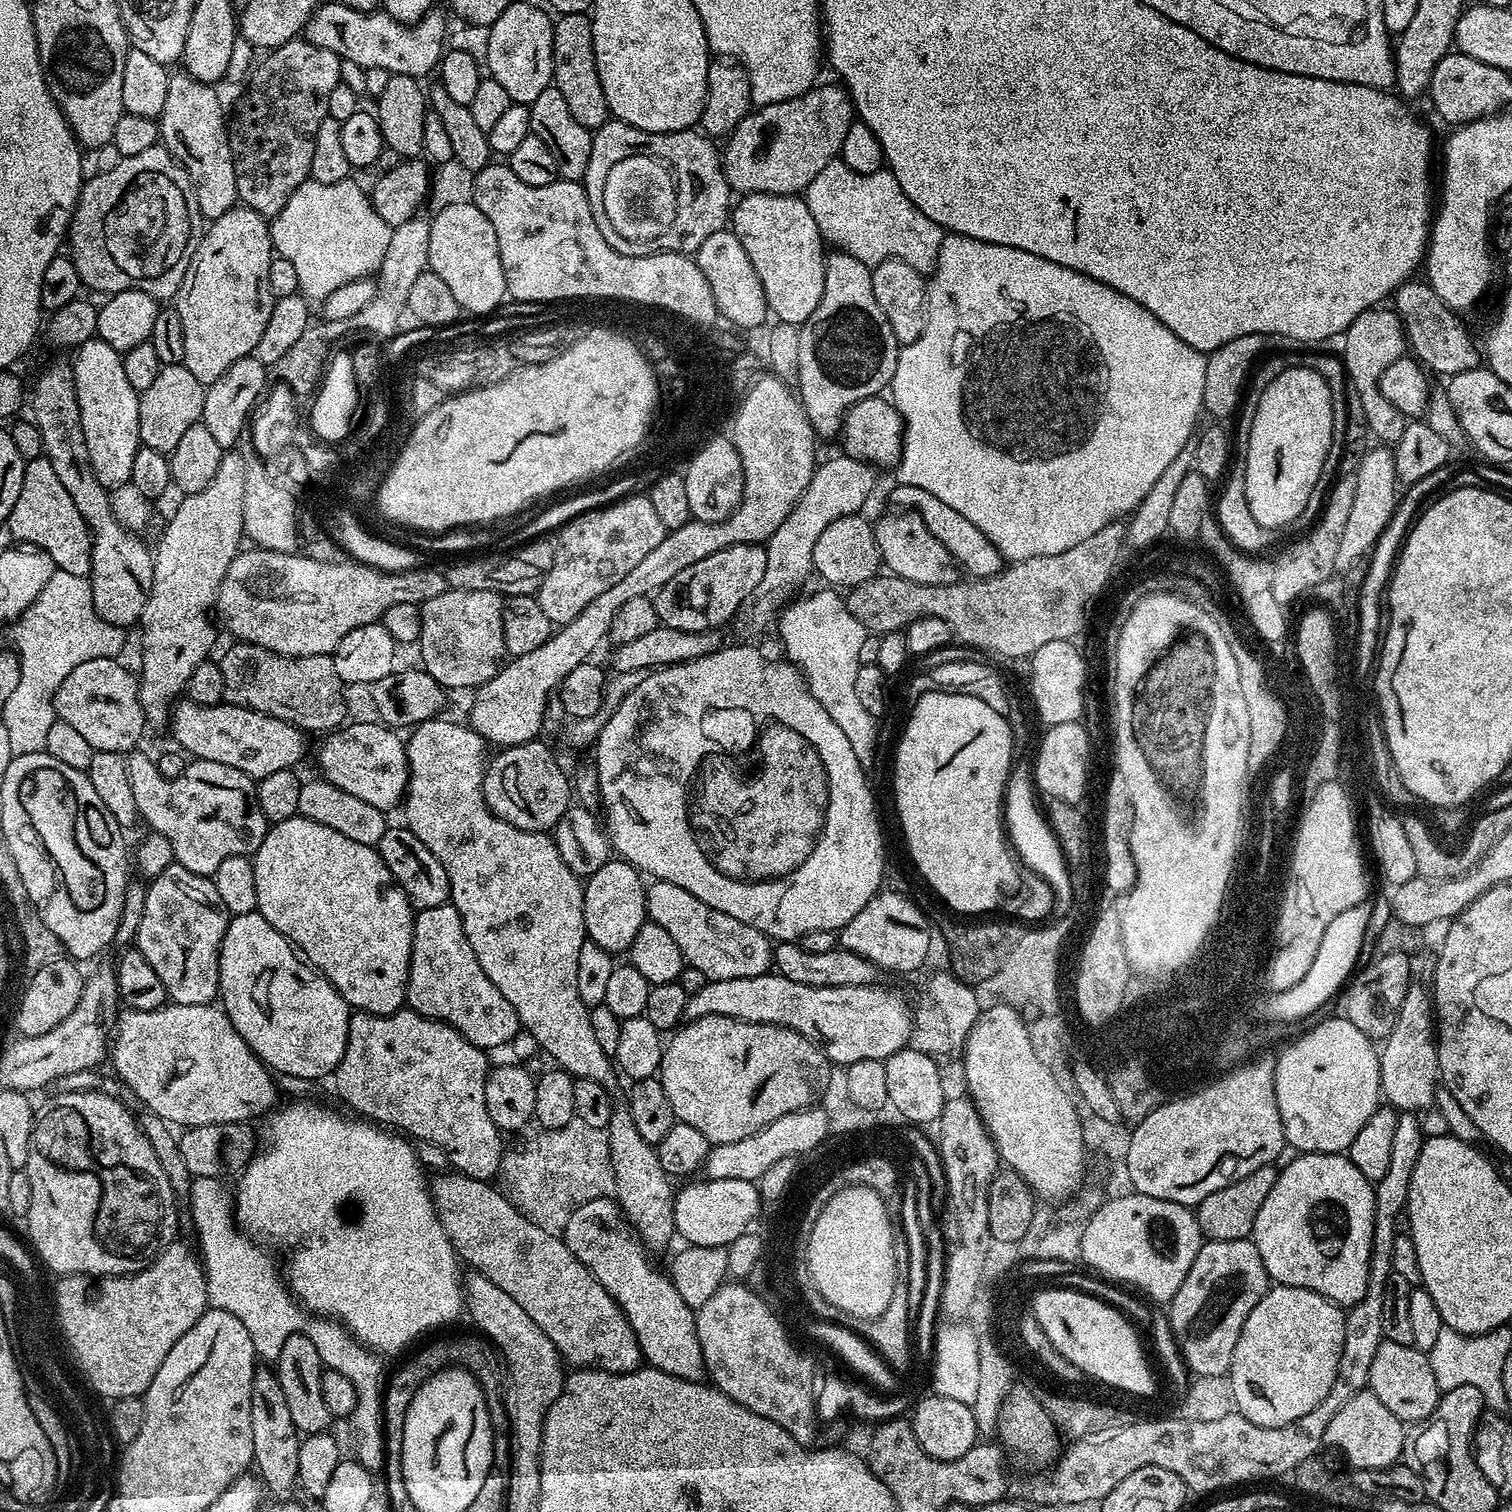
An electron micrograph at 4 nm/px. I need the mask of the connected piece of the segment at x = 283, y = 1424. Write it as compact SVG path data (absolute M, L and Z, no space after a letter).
M257 1367L250 1386L250 1427L254 1438L252 1462L263 1487L273 1492L276 1500L286 1500L293 1495L299 1481L298 1450L302 1433L290 1418L290 1409L282 1395L282 1386L271 1367Z

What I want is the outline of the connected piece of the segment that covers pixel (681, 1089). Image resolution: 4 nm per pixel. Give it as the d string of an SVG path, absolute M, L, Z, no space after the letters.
M707 1016L689 1020L671 1033L664 1045L658 1079L666 1090L666 1098L670 1098L670 1106L674 1106L677 1121L694 1126L694 1130L706 1134L709 1145L715 1146L750 1138L750 1134L786 1114L813 1107L824 1095L829 1069L830 1061L823 1050L793 1028Z

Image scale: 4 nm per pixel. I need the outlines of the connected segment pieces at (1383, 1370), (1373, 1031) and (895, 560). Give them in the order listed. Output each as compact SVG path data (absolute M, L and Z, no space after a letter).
M1385 1339L1374 1353L1374 1362L1370 1365L1368 1388L1376 1395L1378 1402L1382 1402L1386 1410L1390 1410L1390 1414L1394 1414L1408 1426L1425 1420L1436 1409L1442 1395L1438 1382L1434 1378L1429 1353Z
M1405 953L1377 955L1364 969L1351 977L1350 983L1343 989L1344 1009L1342 1015L1345 1020L1354 1022L1362 1034L1366 1034L1373 1042L1383 1042L1391 1034L1391 1028L1398 1018L1399 1008L1409 985L1413 983L1412 964Z
M892 510L889 516L875 521L874 531L876 545L880 551L883 567L898 578L906 578L910 582L922 582L926 586L946 586L955 584L961 579L962 572L956 559L926 530L926 522L914 510Z

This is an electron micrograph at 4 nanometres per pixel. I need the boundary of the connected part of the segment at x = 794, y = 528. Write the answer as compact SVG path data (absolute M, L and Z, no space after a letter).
M838 454L817 467L810 485L802 498L787 515L786 521L765 543L767 550L766 573L734 617L734 625L744 634L754 634L764 629L777 617L781 608L791 599L790 594L813 571L813 548L818 536L838 518L857 515L874 488L875 469L858 459Z

